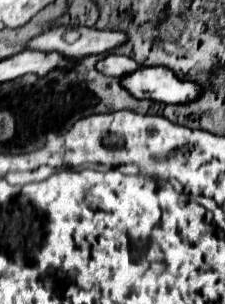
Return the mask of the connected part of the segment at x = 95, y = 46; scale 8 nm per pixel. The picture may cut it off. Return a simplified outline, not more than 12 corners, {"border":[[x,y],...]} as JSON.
{"border":[[54,26],[28,48],[68,58],[104,54],[124,32]]}

